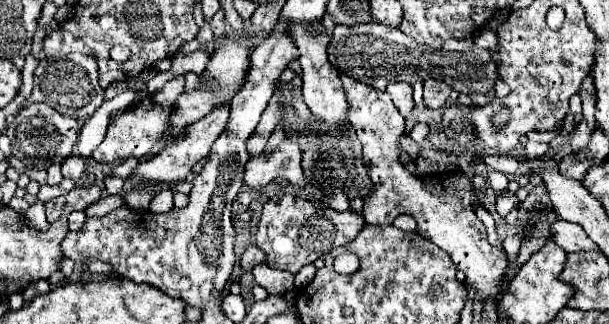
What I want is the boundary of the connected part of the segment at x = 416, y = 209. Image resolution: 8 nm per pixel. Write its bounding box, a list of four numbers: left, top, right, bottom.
[341,74,507,308]

